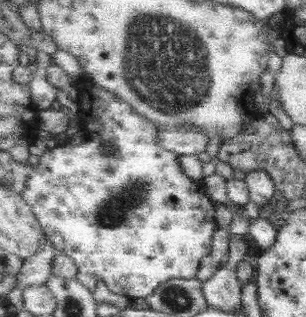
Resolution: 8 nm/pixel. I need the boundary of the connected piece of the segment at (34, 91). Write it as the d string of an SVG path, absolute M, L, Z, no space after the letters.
M36 50L35 52L34 75L28 86L31 90L30 96L34 106L40 110L46 110L56 107L59 89L47 80L47 68L51 61L50 55Z

